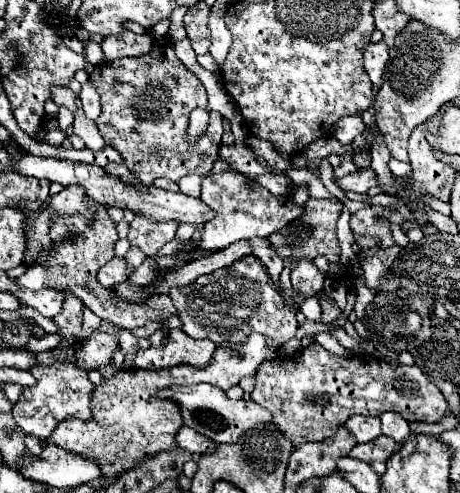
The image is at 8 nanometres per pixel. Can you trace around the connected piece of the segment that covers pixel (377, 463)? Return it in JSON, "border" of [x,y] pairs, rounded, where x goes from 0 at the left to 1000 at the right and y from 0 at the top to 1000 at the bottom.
{"border":[[[828,882],[802,899],[780,899],[772,903],[763,915],[759,915],[759,927],[767,931],[780,931],[780,935],[793,935],[811,947],[811,955],[820,963],[833,963],[837,959],[837,935],[859,919],[867,915],[867,899]]]}

